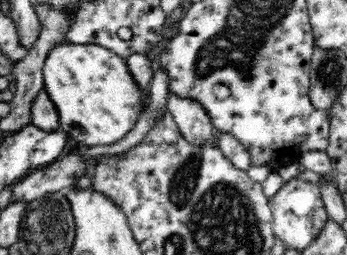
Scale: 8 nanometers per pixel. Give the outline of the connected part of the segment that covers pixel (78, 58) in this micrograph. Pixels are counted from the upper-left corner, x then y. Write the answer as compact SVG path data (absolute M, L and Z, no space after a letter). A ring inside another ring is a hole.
M67 42L57 45L49 54L43 67L44 87L51 100L55 102L59 114L59 130L66 133L72 145L82 148L115 145L133 131L135 123L143 115L149 103L149 90L143 89L135 80L127 66L127 60L107 46L95 44L76 44Z

